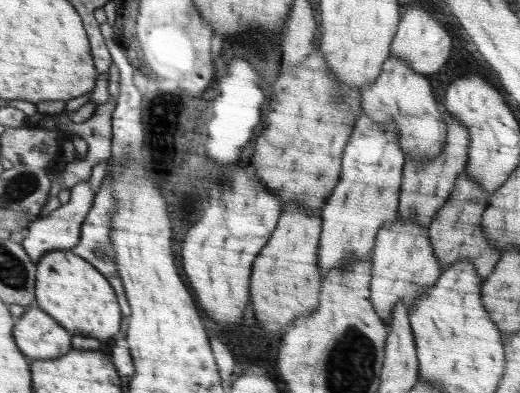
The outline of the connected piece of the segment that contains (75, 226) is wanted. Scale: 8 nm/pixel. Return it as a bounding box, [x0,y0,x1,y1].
[20,180,95,264]

